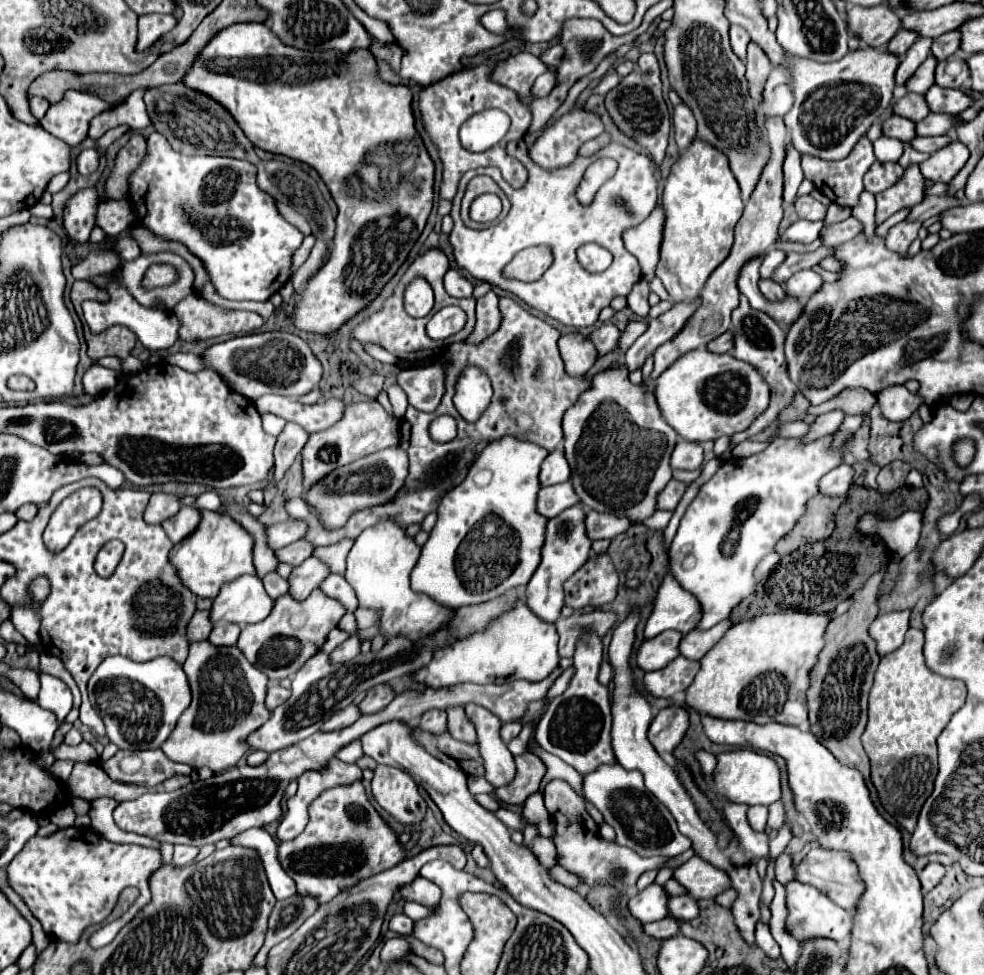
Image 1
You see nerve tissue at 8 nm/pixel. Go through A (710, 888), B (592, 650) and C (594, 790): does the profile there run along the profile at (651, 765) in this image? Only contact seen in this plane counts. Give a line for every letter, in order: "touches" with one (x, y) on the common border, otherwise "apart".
A: touches (715, 867)
B: touches (610, 733)
C: touches (657, 799)

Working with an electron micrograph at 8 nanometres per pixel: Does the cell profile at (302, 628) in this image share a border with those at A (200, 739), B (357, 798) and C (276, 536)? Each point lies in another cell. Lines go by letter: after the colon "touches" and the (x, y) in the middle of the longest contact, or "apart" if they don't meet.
A: touches (252, 663)
B: apart
C: apart

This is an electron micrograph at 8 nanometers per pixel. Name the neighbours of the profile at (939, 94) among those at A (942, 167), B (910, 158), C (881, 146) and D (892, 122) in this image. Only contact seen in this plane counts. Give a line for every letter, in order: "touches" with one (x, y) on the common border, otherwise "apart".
A: apart
B: apart
C: apart
D: apart

